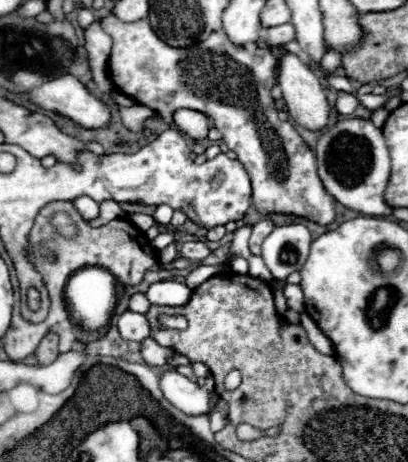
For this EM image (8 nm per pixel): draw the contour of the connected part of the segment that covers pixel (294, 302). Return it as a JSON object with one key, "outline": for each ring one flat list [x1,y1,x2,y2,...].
{"outline":[[287,283,285,289,283,289,283,295,285,295,285,299,287,299,287,307,289,307,289,309,293,309,293,311,297,311,297,313,305,311,303,291,301,291,299,285,289,285,289,283]]}

